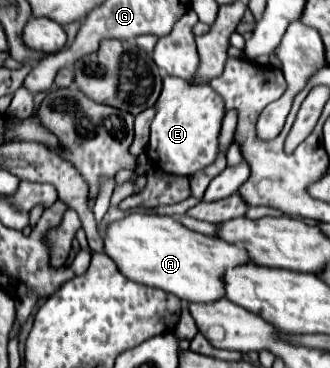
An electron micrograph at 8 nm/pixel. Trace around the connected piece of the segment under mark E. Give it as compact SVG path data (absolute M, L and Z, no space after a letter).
M166 77L164 89L154 105L156 115L150 127L150 143L146 147L148 159L170 175L190 177L208 167L218 157L218 137L226 115L224 99L208 85L186 85L178 77Z

